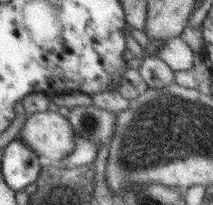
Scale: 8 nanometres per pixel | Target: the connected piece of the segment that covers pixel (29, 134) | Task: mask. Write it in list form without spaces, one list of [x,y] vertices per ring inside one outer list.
[[[65,112],[34,113],[26,119],[20,131],[20,141],[24,141],[40,157],[44,157],[52,167],[64,157],[70,157],[75,147],[74,130]]]

